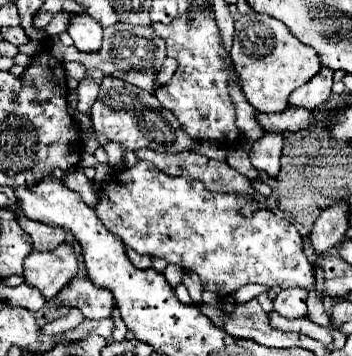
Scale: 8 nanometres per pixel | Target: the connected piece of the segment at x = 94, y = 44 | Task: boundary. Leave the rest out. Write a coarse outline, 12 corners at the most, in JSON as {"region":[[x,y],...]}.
{"region":[[75,16],[67,34],[79,52],[101,48],[103,28],[91,16]]}

